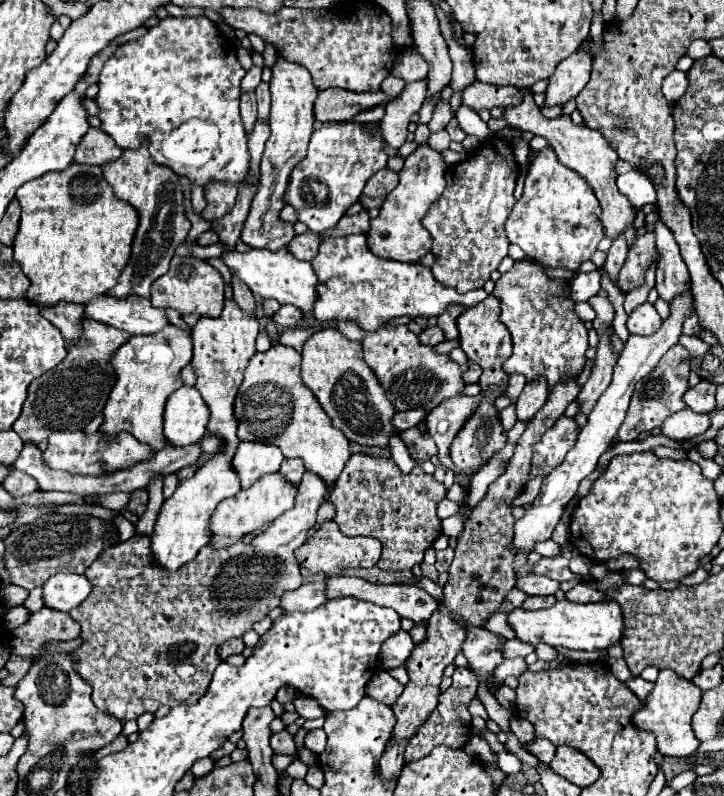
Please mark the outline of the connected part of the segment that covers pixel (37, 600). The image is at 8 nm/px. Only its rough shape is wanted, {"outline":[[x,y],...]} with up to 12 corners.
{"outline":[[35,587],[23,603],[31,613],[43,607],[41,589]]}

